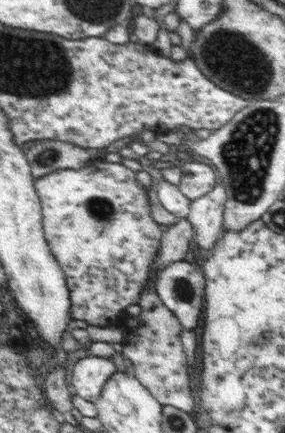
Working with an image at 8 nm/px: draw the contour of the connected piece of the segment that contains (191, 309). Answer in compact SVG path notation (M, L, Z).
M174 261L157 275L155 290L160 301L180 320L183 329L194 331L202 315L205 279L194 263Z

